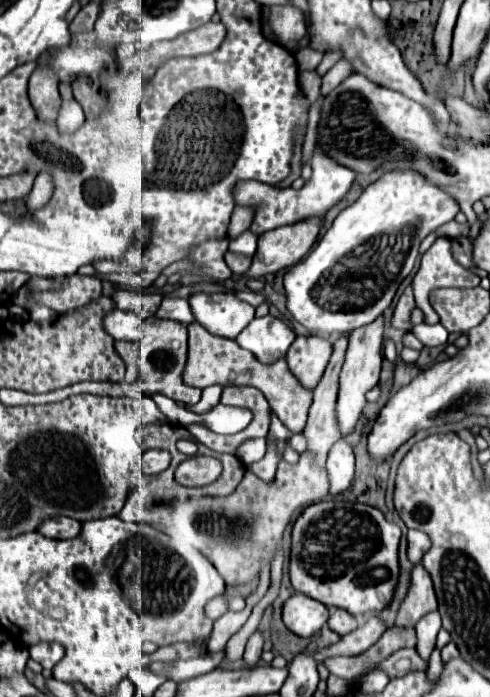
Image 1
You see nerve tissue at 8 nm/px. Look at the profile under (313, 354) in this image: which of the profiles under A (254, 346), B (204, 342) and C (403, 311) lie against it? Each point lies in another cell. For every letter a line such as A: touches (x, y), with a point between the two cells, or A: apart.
A: touches (291, 345)
B: touches (296, 377)
C: apart

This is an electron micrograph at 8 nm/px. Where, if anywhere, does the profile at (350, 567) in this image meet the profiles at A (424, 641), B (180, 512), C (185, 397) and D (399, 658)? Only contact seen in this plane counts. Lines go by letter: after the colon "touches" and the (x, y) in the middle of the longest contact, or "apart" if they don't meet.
A: apart
B: touches (306, 506)
C: apart
D: apart

